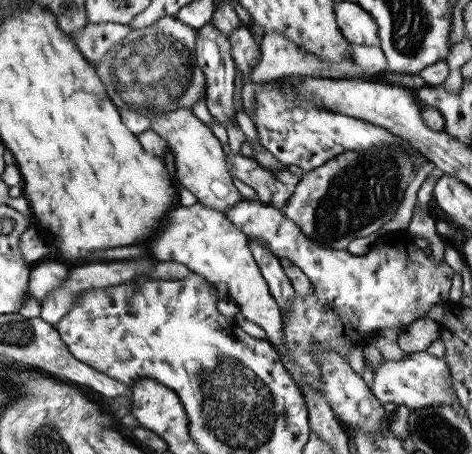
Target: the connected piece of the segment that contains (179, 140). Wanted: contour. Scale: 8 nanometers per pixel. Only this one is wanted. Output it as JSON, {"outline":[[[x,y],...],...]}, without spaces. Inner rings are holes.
{"outline":[[[179,108],[171,113],[150,115],[151,129],[170,143],[175,158],[176,180],[192,192],[197,200],[211,209],[225,212],[231,205],[239,204],[242,192],[233,184],[229,170],[229,159],[221,141],[195,114],[192,108]]]}

